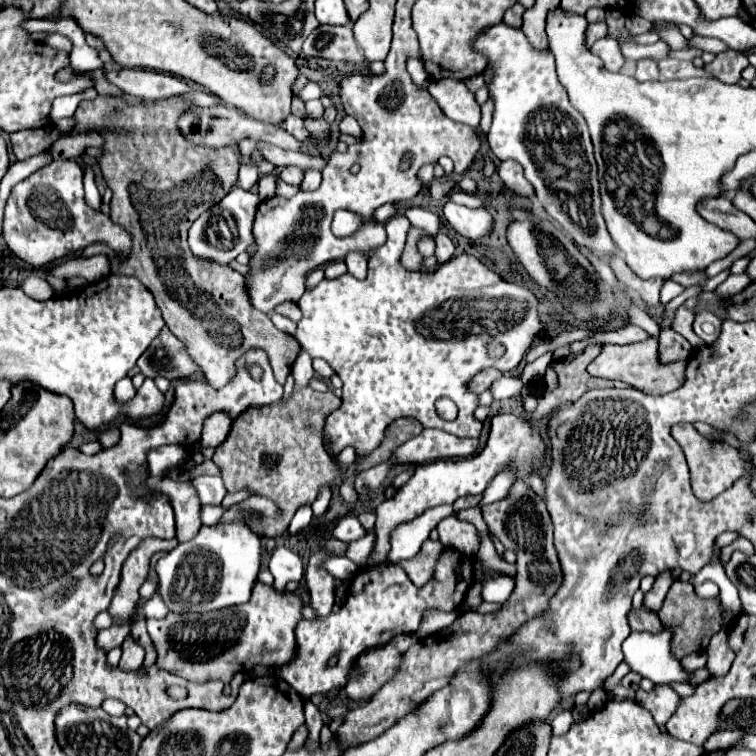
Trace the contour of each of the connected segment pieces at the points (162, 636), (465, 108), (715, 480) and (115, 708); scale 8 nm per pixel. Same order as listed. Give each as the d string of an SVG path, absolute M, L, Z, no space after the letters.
M256 582L248 602L240 606L228 606L224 610L214 610L208 614L176 614L168 612L162 620L148 620L148 634L156 646L156 666L168 672L174 672L192 682L210 682L222 680L230 682L236 672L250 672L254 666L280 668L286 666L296 656L296 624L302 620L302 598L288 590L276 590L264 582Z
M444 78L440 82L430 82L428 92L434 96L434 100L440 104L442 112L448 118L478 128L480 104L470 96L470 90L464 82Z
M676 424L672 428L672 436L676 438L676 442L682 446L682 450L686 454L688 468L690 468L692 492L698 500L708 502L708 500L716 498L720 492L730 488L736 478L740 478L746 472L746 464L744 464L744 460L736 448L732 448L728 444L712 446L712 442L708 442L708 438L702 436L692 424Z
M106 700L106 702L102 704L102 708L104 708L108 714L112 714L112 716L124 716L124 714L126 714L126 704L120 702L120 700Z

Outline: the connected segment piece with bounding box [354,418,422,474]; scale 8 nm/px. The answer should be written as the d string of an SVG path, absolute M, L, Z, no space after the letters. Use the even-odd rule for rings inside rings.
M398 418L396 422L392 422L386 430L386 438L382 442L380 448L376 448L368 458L362 458L360 462L356 462L356 472L360 470L366 470L374 464L380 464L380 462L388 462L392 458L392 454L396 452L398 446L402 446L404 442L408 442L410 438L418 436L422 432L422 426L420 422L416 422L414 418Z

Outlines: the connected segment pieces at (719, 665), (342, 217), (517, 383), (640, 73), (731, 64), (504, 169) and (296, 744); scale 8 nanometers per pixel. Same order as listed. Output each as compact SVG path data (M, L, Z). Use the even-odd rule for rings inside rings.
M720 630L712 636L708 644L708 670L710 672L726 672L726 668L732 666L732 648L728 646L728 630Z
M340 210L334 214L334 222L332 222L332 232L336 236L350 236L352 232L356 232L360 226L360 216Z
M502 376L500 380L496 380L492 384L492 394L494 400L504 400L504 398L512 398L518 396L524 388L524 382L520 378L512 378L512 376Z
M640 60L638 62L638 70L636 70L636 78L640 82L646 82L646 80L658 80L660 78L660 72L658 72L658 66L654 60Z
M726 50L726 52L716 54L716 58L710 64L704 64L704 70L722 82L738 84L738 80L742 78L740 74L746 66L748 66L748 58L744 54Z
M504 160L498 166L498 174L502 178L502 182L506 184L506 188L514 194L514 196L522 196L522 198L532 198L534 196L534 188L532 184L524 178L522 166L514 160Z
M303 724L293 734L292 739L288 744L288 749L297 750L301 748L304 745L307 737L308 737L308 730L305 724Z

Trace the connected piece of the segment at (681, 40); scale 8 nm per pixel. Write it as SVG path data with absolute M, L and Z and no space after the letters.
M671 24L668 28L661 30L659 36L670 44L672 50L686 50L686 48L690 48L688 40L681 34L676 24Z

